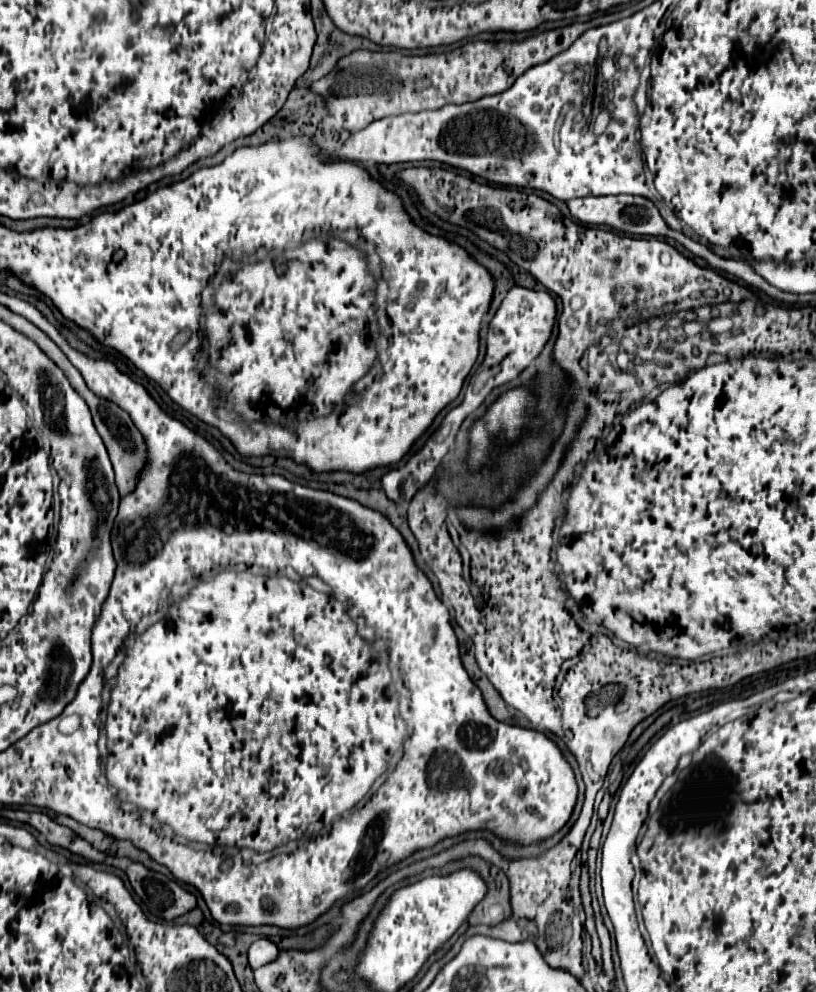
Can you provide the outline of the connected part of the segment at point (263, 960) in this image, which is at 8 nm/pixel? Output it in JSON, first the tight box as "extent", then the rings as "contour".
{"extent":[249,938,279,970],"contour":[[[257,938],[257,940],[251,944],[251,948],[249,948],[249,964],[251,964],[251,968],[255,970],[255,968],[271,962],[277,954],[279,954],[279,948],[277,948],[271,940],[267,940],[267,938]]]}

